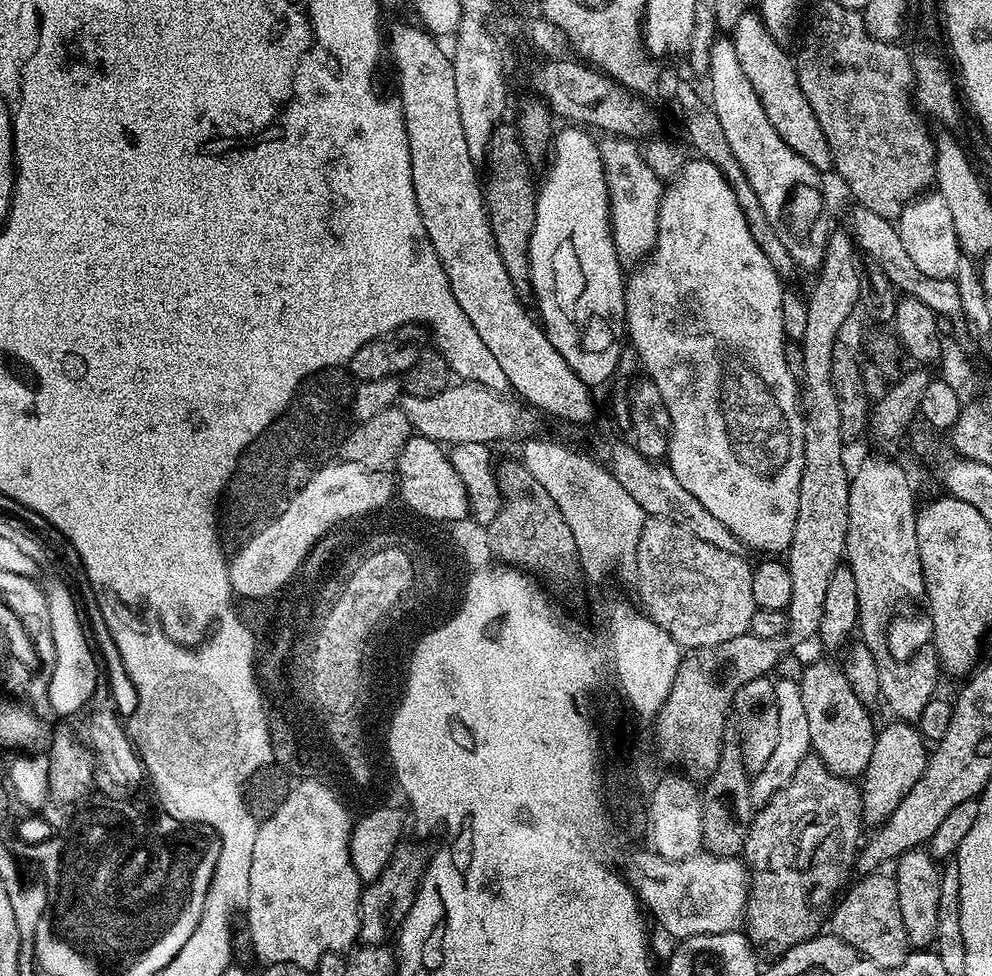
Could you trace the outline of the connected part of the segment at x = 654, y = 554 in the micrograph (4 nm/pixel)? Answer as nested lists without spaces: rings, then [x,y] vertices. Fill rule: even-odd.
[[[655,518],[645,519],[642,526],[642,534],[638,538],[638,550],[636,551],[636,570],[634,573],[636,584],[640,587],[640,600],[644,603],[643,611],[649,620],[653,620],[658,626],[662,626],[662,630],[666,630],[666,634],[670,634],[670,638],[675,644],[679,644],[681,649],[701,648],[702,646],[714,646],[718,642],[727,642],[729,638],[738,638],[745,635],[752,627],[752,615],[756,613],[756,603],[754,602],[754,586],[752,585],[752,569],[751,563],[747,564],[743,560],[740,552],[727,552],[726,550],[718,550],[718,546],[710,546],[710,542],[702,542],[702,538],[694,538],[694,534],[690,534],[688,528],[682,527],[669,520],[657,520]]]

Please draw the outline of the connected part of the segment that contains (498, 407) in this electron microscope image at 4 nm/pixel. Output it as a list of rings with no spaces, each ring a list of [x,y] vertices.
[[[467,382],[449,383],[442,394],[434,394],[430,398],[414,398],[401,395],[398,407],[409,420],[409,426],[417,436],[425,436],[444,446],[461,444],[462,442],[478,442],[495,445],[495,440],[512,440],[515,436],[528,438],[536,428],[537,409],[521,402],[519,399],[507,400],[507,395],[491,392],[480,384]]]

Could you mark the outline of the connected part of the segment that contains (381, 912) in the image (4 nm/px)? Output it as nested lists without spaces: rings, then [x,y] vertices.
[[[400,840],[396,844],[390,862],[383,868],[382,874],[373,877],[361,889],[359,900],[360,934],[359,939],[365,945],[378,946],[387,943],[399,931],[401,922],[410,912],[420,880],[427,868],[424,858],[410,858],[414,846],[408,846],[406,841]]]

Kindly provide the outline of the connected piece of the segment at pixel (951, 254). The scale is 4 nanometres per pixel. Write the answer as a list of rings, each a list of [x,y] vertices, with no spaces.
[[[928,192],[912,200],[896,219],[900,240],[908,257],[925,276],[934,279],[953,279],[962,251],[954,230],[954,221],[949,207],[937,192]]]

